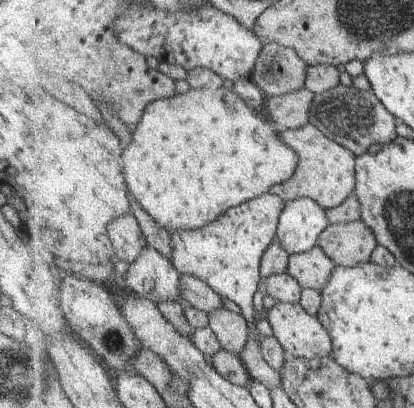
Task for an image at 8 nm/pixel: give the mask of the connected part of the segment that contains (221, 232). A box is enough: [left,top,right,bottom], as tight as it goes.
[172,192,286,344]

